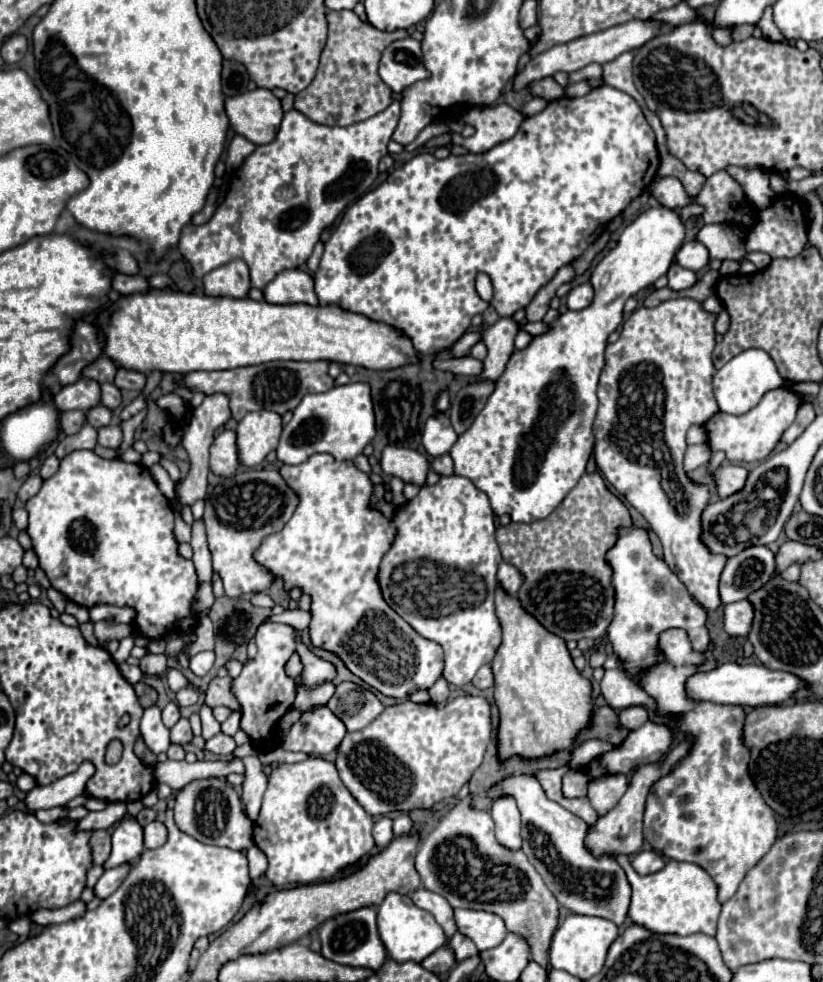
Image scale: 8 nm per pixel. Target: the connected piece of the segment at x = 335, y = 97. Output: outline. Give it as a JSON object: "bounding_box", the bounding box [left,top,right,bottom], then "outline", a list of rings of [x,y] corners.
{"bounding_box":[294,11,408,125],"outline":[[[328,11],[328,41],[320,57],[320,67],[312,83],[296,95],[294,109],[320,125],[352,125],[384,111],[392,103],[392,91],[378,75],[380,53],[392,41],[404,37],[408,37],[406,29],[380,31],[360,21],[354,11]]]}

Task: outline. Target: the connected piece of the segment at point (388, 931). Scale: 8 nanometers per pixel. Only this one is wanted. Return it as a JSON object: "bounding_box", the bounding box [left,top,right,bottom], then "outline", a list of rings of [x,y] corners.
{"bounding_box":[378,893,446,963],"outline":[[[388,893],[382,905],[378,907],[378,935],[386,947],[388,957],[396,963],[422,963],[428,955],[432,955],[446,943],[446,935],[436,923],[436,919],[428,911],[416,907],[408,895],[400,893]]]}

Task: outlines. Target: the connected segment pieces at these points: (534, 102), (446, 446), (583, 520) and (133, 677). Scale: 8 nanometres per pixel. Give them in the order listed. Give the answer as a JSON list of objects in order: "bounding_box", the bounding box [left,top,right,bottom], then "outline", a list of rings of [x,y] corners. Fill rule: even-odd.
[{"bounding_box":[522,97,548,117],"outline":[[[534,97],[534,99],[530,99],[530,101],[524,105],[522,113],[524,113],[526,117],[532,117],[532,115],[540,113],[546,105],[548,105],[548,101],[544,101],[544,99],[540,99],[540,97]]]},{"bounding_box":[422,413,458,457],"outline":[[[436,413],[428,419],[428,423],[424,427],[422,445],[426,447],[426,451],[432,457],[440,457],[440,455],[446,455],[450,451],[450,447],[456,443],[456,439],[458,439],[458,435],[452,429],[448,415]]]},{"bounding_box":[496,473,632,641],"outline":[[[584,473],[580,477],[576,489],[564,497],[564,501],[544,519],[534,523],[510,523],[506,527],[496,529],[496,541],[500,545],[502,557],[506,563],[514,565],[522,575],[524,583],[518,589],[516,599],[524,607],[526,613],[536,617],[542,627],[550,633],[558,635],[564,641],[570,639],[600,639],[608,625],[614,619],[614,585],[612,585],[612,569],[606,561],[606,553],[618,541],[620,527],[632,527],[632,517],[628,507],[606,487],[604,477],[596,473]]]},{"bounding_box":[118,662,143,685],"outline":[[[124,662],[119,664],[118,667],[122,676],[131,685],[134,685],[141,681],[143,673],[138,666],[129,665],[126,662]]]}]

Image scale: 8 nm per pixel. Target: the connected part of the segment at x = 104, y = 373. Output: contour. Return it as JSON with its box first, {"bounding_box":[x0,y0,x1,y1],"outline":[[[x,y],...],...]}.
{"bounding_box":[84,355,118,383],"outline":[[[102,355],[100,359],[96,359],[92,365],[88,365],[84,369],[84,375],[90,377],[90,379],[94,379],[94,381],[98,381],[98,383],[106,383],[106,381],[112,383],[116,371],[118,371],[118,365],[110,357]]]}

